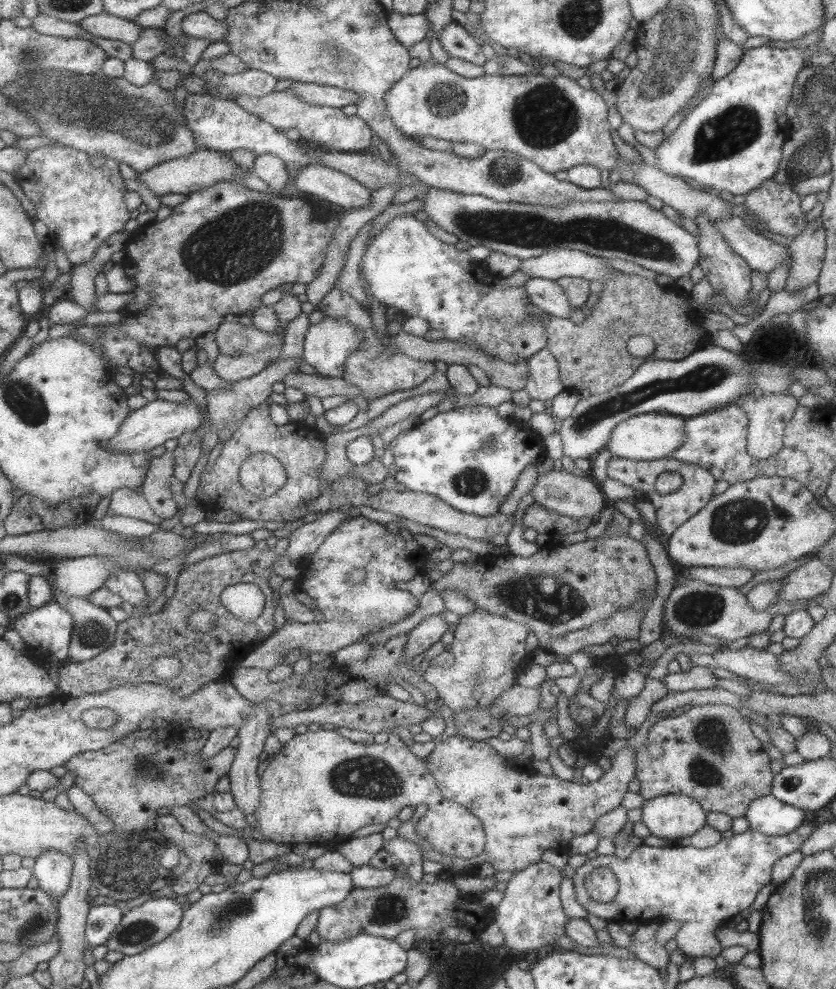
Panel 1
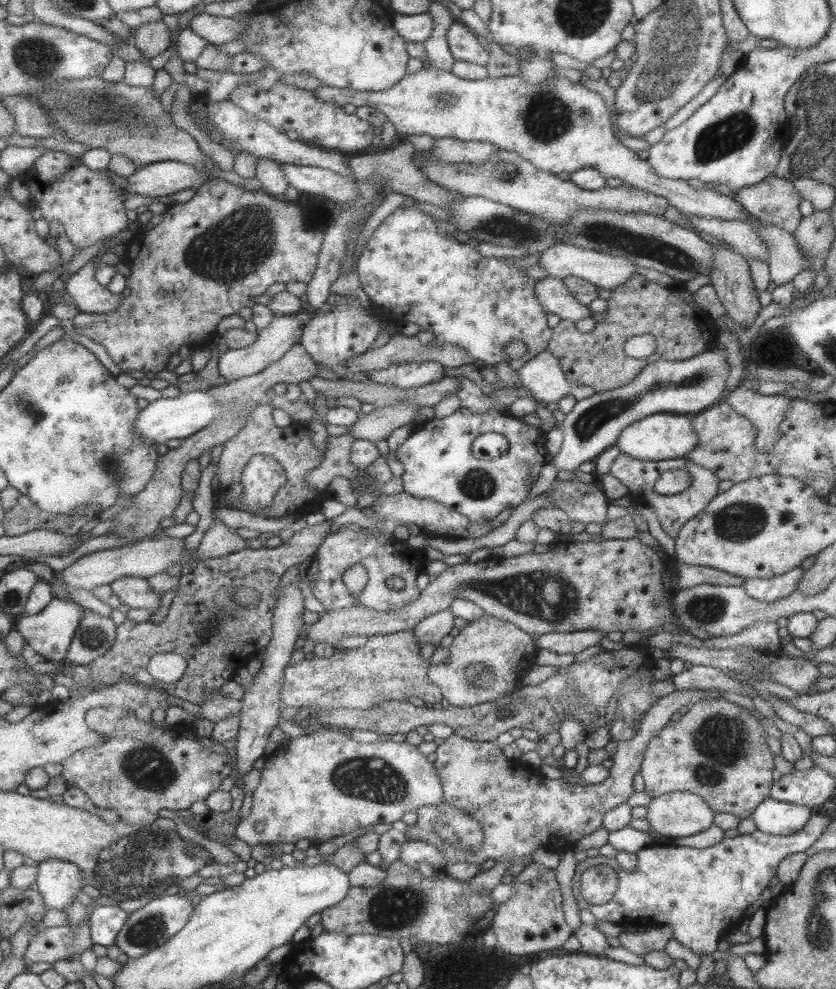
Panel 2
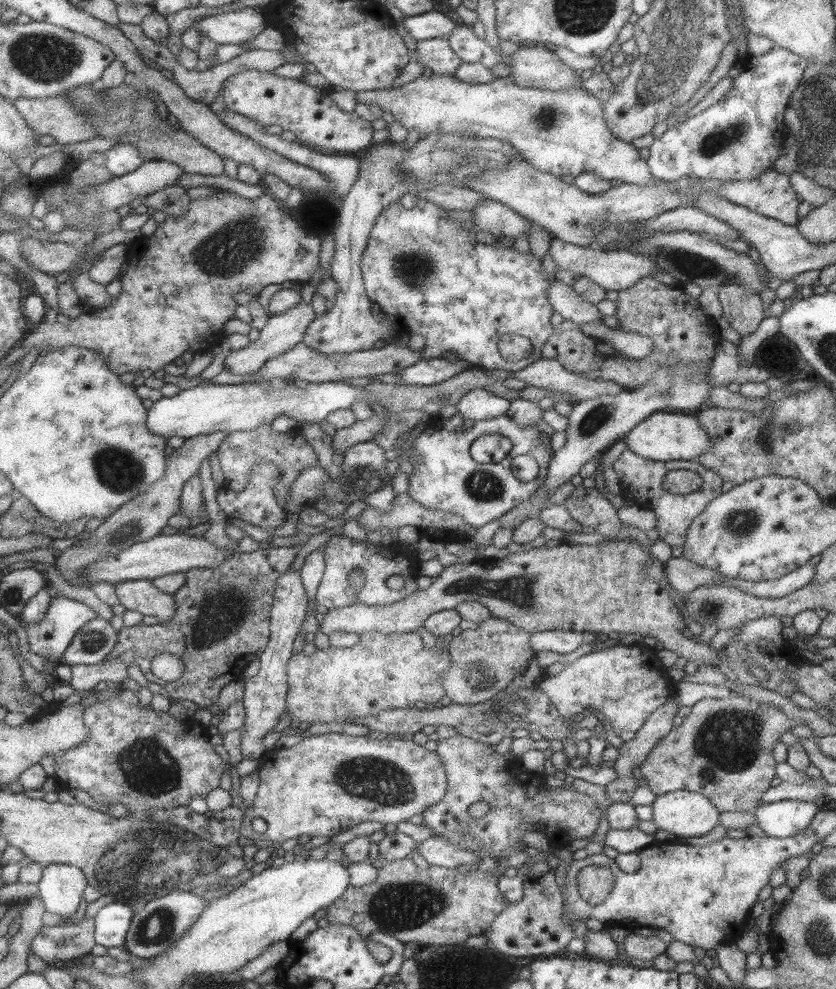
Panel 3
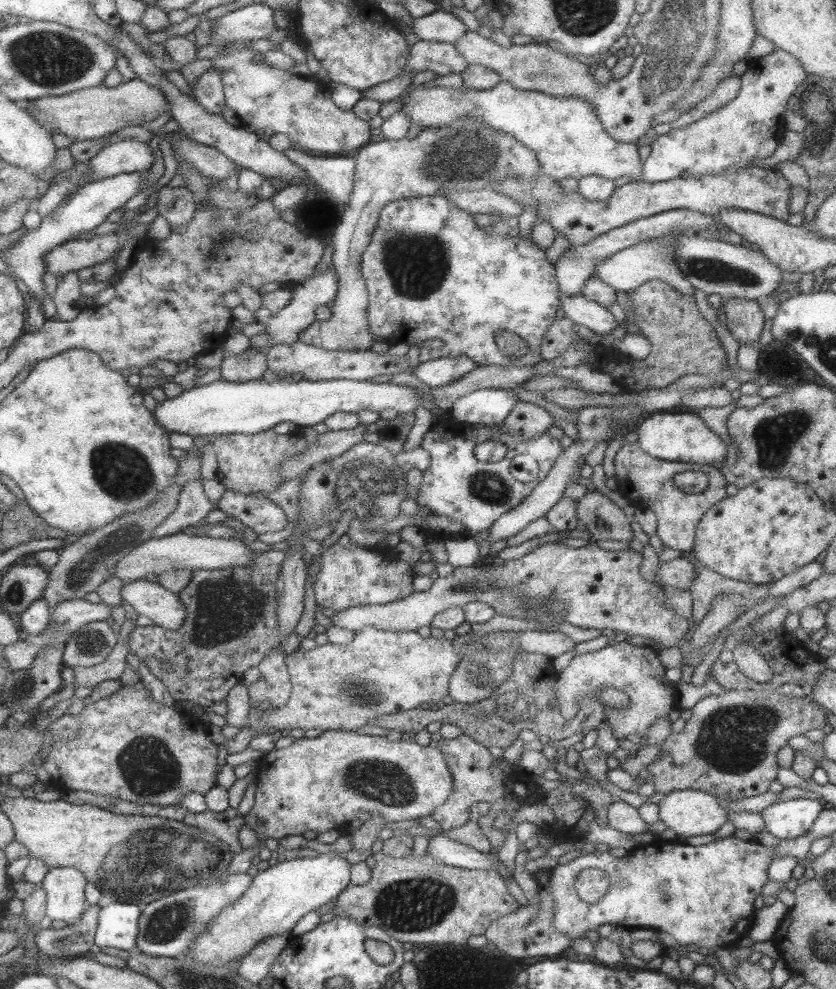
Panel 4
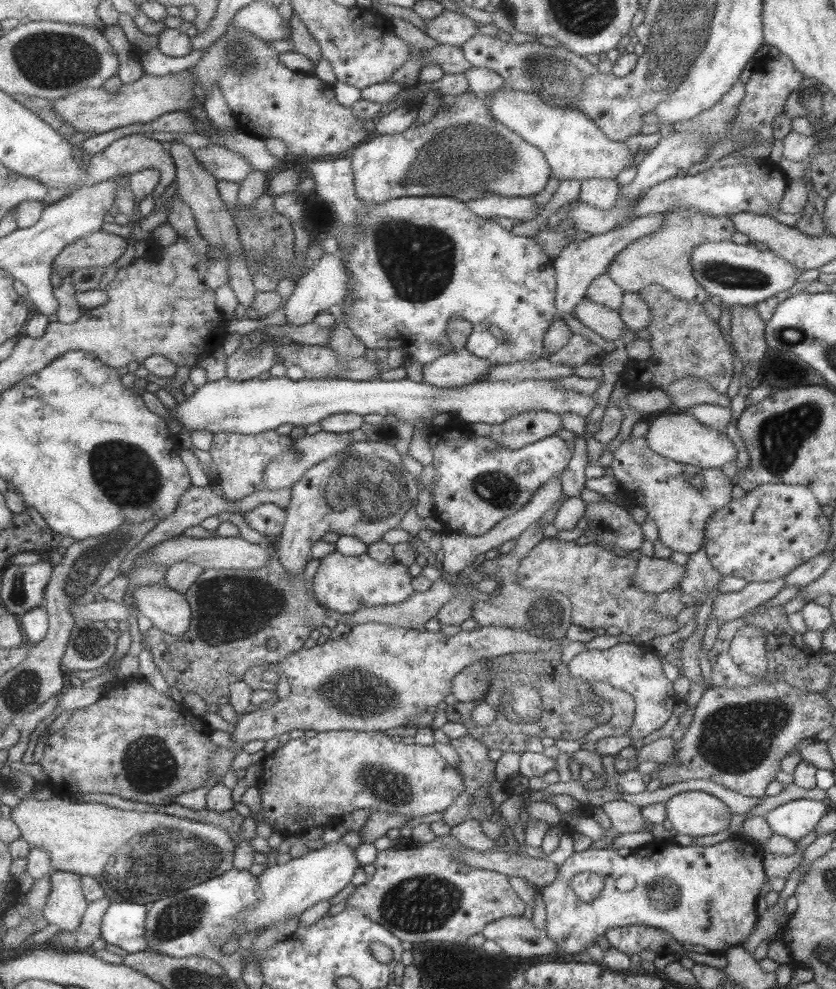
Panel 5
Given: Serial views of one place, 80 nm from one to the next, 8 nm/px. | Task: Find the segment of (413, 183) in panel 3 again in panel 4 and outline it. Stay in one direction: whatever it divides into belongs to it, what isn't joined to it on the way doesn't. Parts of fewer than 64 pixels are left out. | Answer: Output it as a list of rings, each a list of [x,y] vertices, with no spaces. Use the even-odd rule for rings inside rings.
[[[462,116],[457,120],[452,120],[450,126],[438,126],[437,128],[423,128],[413,139],[400,138],[399,140],[387,140],[383,138],[371,139],[358,148],[353,154],[355,159],[354,181],[348,201],[341,214],[341,224],[337,224],[331,244],[333,251],[331,255],[331,266],[337,276],[337,295],[331,312],[331,318],[327,321],[314,322],[301,330],[297,340],[304,344],[320,347],[327,351],[335,350],[368,350],[373,344],[373,336],[365,320],[365,307],[367,307],[367,292],[361,274],[360,258],[368,242],[372,238],[372,233],[376,228],[377,215],[388,202],[401,200],[403,198],[415,198],[423,195],[431,196],[441,194],[446,190],[477,190],[483,187],[492,186],[492,182],[501,183],[505,177],[525,177],[534,181],[540,166],[535,158],[535,153],[523,146],[508,134],[495,132],[482,124],[480,118],[474,116]]]

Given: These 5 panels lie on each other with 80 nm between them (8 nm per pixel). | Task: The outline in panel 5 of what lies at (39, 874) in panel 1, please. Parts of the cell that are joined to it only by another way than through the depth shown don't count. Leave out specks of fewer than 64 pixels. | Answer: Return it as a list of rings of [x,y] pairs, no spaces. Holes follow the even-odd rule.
[[[62,870],[49,875],[51,892],[43,908],[42,918],[54,924],[59,931],[72,933],[80,923],[88,903],[81,890],[80,875]]]

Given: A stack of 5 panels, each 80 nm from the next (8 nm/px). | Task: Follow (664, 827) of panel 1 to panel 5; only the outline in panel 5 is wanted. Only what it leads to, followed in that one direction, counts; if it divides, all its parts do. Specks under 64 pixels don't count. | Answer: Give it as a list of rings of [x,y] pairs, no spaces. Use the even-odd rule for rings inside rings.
[[[697,790],[675,794],[665,802],[664,806],[666,820],[671,823],[671,827],[677,831],[677,834],[693,838],[726,830],[731,818],[729,809],[721,800],[711,794]]]

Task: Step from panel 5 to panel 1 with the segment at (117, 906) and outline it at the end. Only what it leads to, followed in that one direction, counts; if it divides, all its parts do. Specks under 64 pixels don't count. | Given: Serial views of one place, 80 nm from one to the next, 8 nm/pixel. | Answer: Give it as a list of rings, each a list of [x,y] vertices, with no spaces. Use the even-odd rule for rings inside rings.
[[[91,905],[86,916],[84,930],[86,944],[91,947],[103,945],[107,935],[117,926],[123,913],[123,911],[114,905]]]

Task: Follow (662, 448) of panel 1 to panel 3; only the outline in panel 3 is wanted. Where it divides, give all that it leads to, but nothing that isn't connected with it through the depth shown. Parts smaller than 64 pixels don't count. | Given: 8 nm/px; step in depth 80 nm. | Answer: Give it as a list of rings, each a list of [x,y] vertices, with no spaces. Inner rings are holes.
[[[656,411],[638,426],[631,428],[627,434],[621,438],[625,441],[625,446],[633,454],[642,456],[653,461],[670,460],[691,460],[698,454],[710,449],[710,440],[707,433],[699,427],[696,415],[690,414],[667,414],[667,412]]]

